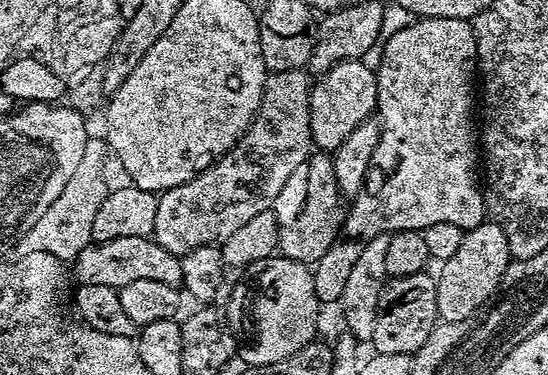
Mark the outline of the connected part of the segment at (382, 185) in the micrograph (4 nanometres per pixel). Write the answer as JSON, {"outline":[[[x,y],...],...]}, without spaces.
{"outline":[[[451,17],[418,18],[409,24],[407,29],[395,33],[395,37],[384,40],[385,48],[381,58],[381,66],[376,68],[377,73],[377,110],[381,120],[381,137],[379,149],[375,149],[375,157],[371,157],[369,172],[365,178],[363,189],[356,199],[352,200],[345,216],[345,222],[339,229],[335,241],[331,241],[331,249],[327,249],[327,257],[315,268],[319,293],[326,301],[344,300],[347,293],[347,284],[351,281],[351,273],[355,273],[359,261],[363,261],[363,253],[371,249],[371,245],[393,238],[395,233],[402,231],[420,231],[427,229],[427,225],[435,225],[439,221],[447,221],[450,225],[459,225],[466,229],[475,229],[480,223],[486,222],[485,197],[479,186],[479,135],[475,130],[475,60],[477,58],[477,42],[473,36],[472,22]]]}

